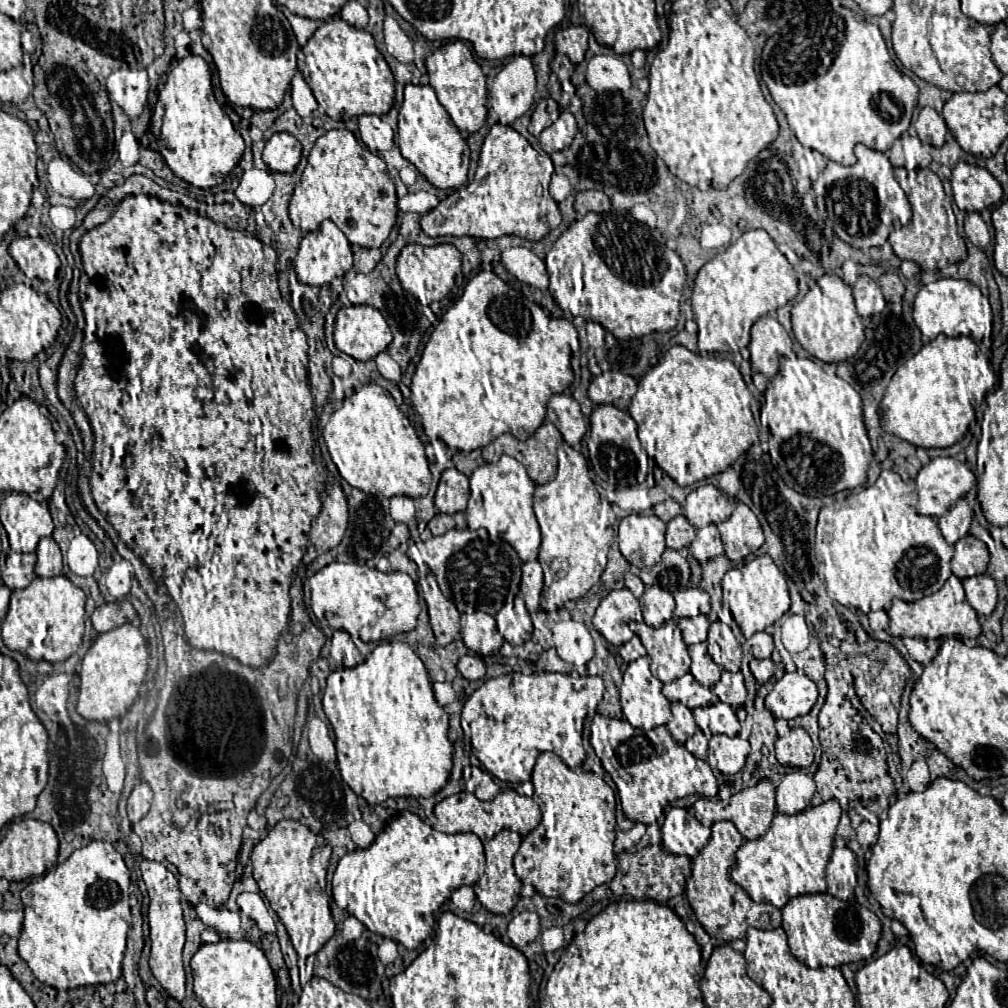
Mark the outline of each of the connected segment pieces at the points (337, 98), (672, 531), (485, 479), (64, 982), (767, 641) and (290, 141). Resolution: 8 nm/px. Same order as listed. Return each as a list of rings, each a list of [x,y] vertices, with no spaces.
[[[339,15],[321,23],[303,47],[303,77],[311,87],[317,103],[331,119],[359,117],[365,113],[385,115],[395,99],[395,81],[389,65],[375,47],[375,39],[365,29],[347,25]]]
[[[677,515],[667,523],[667,547],[681,551],[683,547],[689,547],[689,543],[695,539],[695,527],[683,517]]]
[[[503,455],[497,463],[485,463],[477,467],[469,483],[471,483],[471,495],[469,495],[469,505],[465,509],[467,527],[471,530],[485,527],[491,533],[491,537],[505,539],[523,561],[535,561],[541,543],[539,525],[533,513],[535,483],[529,479],[523,463],[519,463],[515,457]]]
[[[91,841],[83,849],[77,849],[65,863],[31,881],[25,891],[21,891],[21,899],[25,905],[25,919],[19,935],[19,955],[41,983],[55,989],[75,989],[83,985],[111,983],[121,977],[125,937],[131,919],[129,869],[111,843]]]
[[[759,631],[759,633],[755,633],[749,641],[747,641],[747,645],[751,647],[751,653],[757,659],[765,659],[771,657],[771,651],[773,651],[773,639],[771,639],[771,635],[767,633],[767,631]]]
[[[275,133],[265,143],[263,161],[271,167],[271,171],[293,173],[301,161],[301,143],[291,133]]]

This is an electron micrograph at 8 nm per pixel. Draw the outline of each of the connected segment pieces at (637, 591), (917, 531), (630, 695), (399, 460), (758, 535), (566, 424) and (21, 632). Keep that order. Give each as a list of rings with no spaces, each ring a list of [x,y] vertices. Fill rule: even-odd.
[[[625,573],[625,587],[627,587],[635,597],[641,597],[641,593],[643,593],[643,589],[645,589],[643,581],[641,581],[637,575],[633,575],[633,573]]]
[[[883,469],[879,479],[875,481],[875,485],[871,487],[857,487],[855,489],[849,490],[849,496],[843,500],[837,500],[833,505],[829,507],[823,507],[821,513],[819,513],[819,521],[817,521],[817,559],[821,561],[819,563],[819,575],[827,587],[827,593],[833,601],[845,605],[845,607],[855,607],[855,609],[861,609],[863,613],[869,613],[869,611],[887,611],[891,607],[891,601],[897,597],[897,599],[903,599],[903,601],[919,601],[931,593],[937,593],[943,583],[951,577],[951,557],[953,557],[953,545],[949,545],[941,531],[939,531],[939,525],[933,517],[927,517],[927,515],[919,515],[915,511],[915,503],[917,503],[917,491],[915,481],[903,481],[895,471],[891,469]]]
[[[649,657],[631,661],[619,687],[623,717],[639,729],[653,729],[671,721],[671,703],[661,693],[663,683],[649,671]]]
[[[367,383],[359,391],[355,391],[351,397],[343,399],[341,409],[337,409],[331,415],[329,423],[325,425],[323,439],[325,439],[329,455],[331,455],[333,463],[337,465],[341,477],[351,487],[363,489],[365,493],[375,493],[377,497],[395,497],[395,495],[423,497],[429,493],[432,474],[425,453],[426,444],[419,441],[409,419],[399,411],[393,397],[379,385]]]
[[[737,503],[737,509],[733,511],[733,515],[727,521],[719,523],[717,529],[723,539],[725,555],[733,563],[741,563],[747,555],[755,553],[765,541],[763,529],[755,513],[745,503]]]
[[[553,395],[547,403],[547,417],[569,445],[577,445],[587,431],[579,403],[569,395]]]
[[[37,577],[29,587],[11,593],[9,611],[1,625],[1,637],[7,649],[19,651],[31,661],[59,663],[69,659],[83,637],[85,623],[85,593],[67,577]]]

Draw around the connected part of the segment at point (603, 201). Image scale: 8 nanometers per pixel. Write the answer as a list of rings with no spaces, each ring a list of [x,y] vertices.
[[[581,191],[575,195],[575,211],[579,215],[585,215],[589,211],[603,213],[611,209],[611,201],[603,191]]]

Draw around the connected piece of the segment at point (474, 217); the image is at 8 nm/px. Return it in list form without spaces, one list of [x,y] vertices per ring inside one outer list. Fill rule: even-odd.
[[[495,123],[485,137],[475,179],[459,187],[435,209],[421,217],[421,229],[429,237],[455,235],[495,239],[501,235],[519,235],[539,241],[561,223],[557,203],[549,193],[554,165],[548,154],[538,153],[513,127]]]

